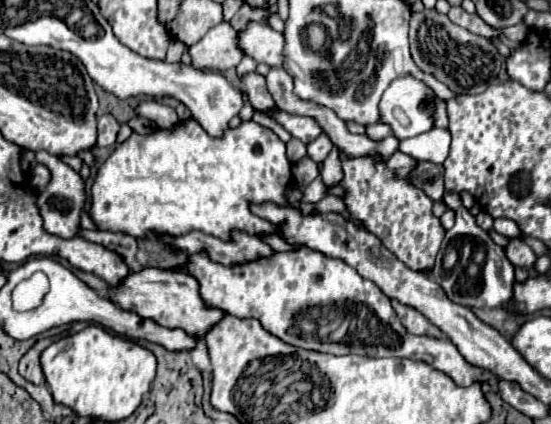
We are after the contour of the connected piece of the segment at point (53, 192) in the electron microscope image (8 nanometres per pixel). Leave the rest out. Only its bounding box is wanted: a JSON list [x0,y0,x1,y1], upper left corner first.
[35,151,85,239]

